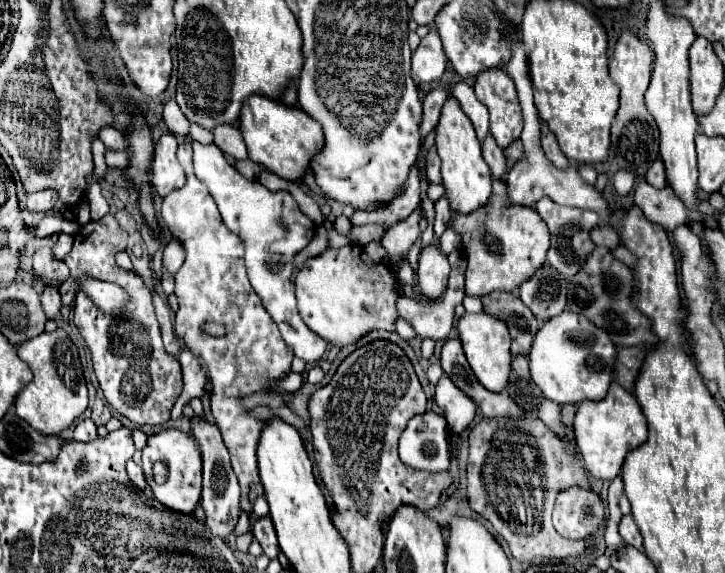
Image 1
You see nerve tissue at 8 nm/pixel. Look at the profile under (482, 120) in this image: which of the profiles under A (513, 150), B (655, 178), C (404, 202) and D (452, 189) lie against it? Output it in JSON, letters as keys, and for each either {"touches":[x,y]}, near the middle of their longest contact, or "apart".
{"A":"apart","B":"apart","C":"apart","D":{"touches":[467,116]}}

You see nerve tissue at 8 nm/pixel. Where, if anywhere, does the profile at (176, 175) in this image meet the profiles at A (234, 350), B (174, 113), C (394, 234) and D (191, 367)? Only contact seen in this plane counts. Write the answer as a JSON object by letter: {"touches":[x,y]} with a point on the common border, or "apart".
{"A":{"touches":[181,166]},"B":{"touches":[172,133]},"C":"apart","D":"apart"}

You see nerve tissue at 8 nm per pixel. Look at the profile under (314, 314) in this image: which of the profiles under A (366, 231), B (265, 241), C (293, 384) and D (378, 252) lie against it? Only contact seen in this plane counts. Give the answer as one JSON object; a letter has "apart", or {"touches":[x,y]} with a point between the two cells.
{"A":{"touches":[358,243]},"B":{"touches":[300,314]},"C":"apart","D":{"touches":[370,259]}}

